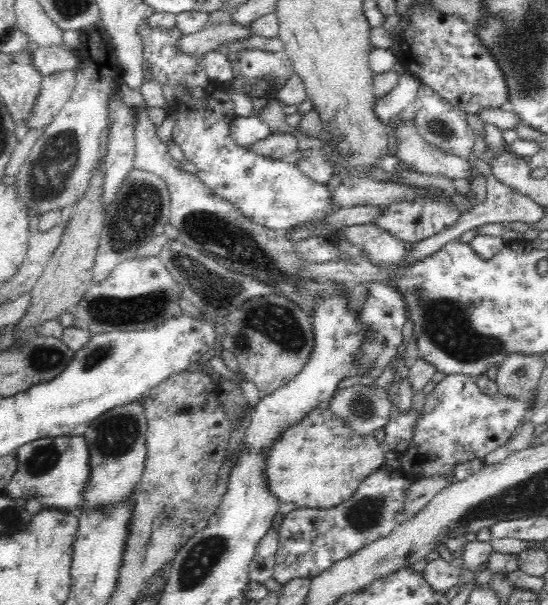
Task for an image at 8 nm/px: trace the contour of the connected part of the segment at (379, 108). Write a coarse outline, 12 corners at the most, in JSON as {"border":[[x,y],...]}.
{"border":[[405,71],[375,103],[385,124],[414,102],[421,83]]}

